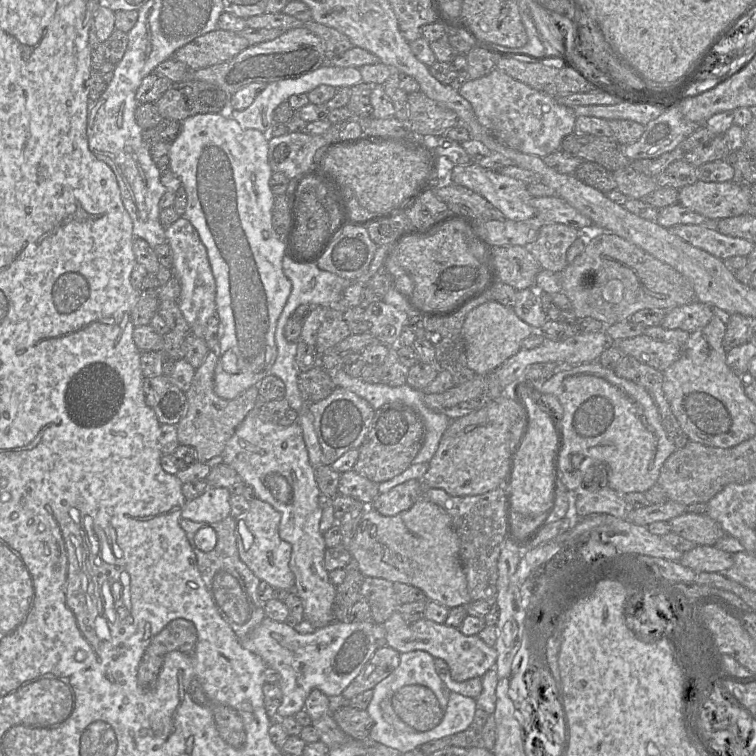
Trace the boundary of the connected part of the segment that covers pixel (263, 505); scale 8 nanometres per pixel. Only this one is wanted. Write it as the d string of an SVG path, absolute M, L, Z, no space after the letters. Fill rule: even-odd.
M255 497L249 508L235 517L235 536L240 559L260 580L274 589L294 589L295 576L290 569L291 545L279 536L281 514L269 503Z

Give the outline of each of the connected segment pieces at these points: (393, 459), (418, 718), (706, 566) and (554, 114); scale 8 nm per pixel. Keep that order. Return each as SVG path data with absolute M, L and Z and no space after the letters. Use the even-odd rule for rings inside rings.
M402 402L387 403L374 410L367 435L358 448L359 456L352 470L376 484L388 481L412 464L424 438L425 424L418 413Z
M407 685L392 696L396 715L416 731L429 731L439 725L444 711L434 692L423 685Z
M698 545L694 549L684 552L678 562L695 573L725 573L733 565L733 555L714 545Z
M496 67L486 76L478 79L466 79L457 84L460 95L472 106L478 122L499 142L522 153L543 158L560 149L562 139L574 131L576 116L573 107L559 104L556 99L528 85L515 80Z

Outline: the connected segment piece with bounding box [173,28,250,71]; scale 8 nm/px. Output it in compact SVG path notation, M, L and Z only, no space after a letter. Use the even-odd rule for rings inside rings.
M217 28L179 48L173 57L192 71L228 61L249 46L239 32Z

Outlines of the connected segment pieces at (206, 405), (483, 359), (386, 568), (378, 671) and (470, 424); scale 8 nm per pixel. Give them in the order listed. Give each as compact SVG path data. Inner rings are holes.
M210 350L202 365L195 371L190 388L186 392L188 402L186 415L176 425L179 443L194 447L198 461L204 463L215 456L221 456L227 441L248 412L255 407L259 397L258 386L252 386L233 400L220 398L214 391L217 362L217 351Z
M495 300L487 301L472 309L462 326L467 365L475 374L489 375L521 349L522 341L534 333L534 329L521 320L513 307Z
M424 495L410 509L394 516L383 516L372 507L367 508L356 528L349 552L364 577L412 585L421 589L429 601L448 608L471 602L459 558L459 538L451 517Z
M388 645L379 647L363 667L359 675L341 694L347 701L366 690L373 689L399 665L400 653Z
M500 395L484 407L454 419L443 433L438 448L428 462L422 483L428 488L444 490L451 496L475 496L502 487L519 434L527 416L523 405L512 395Z

